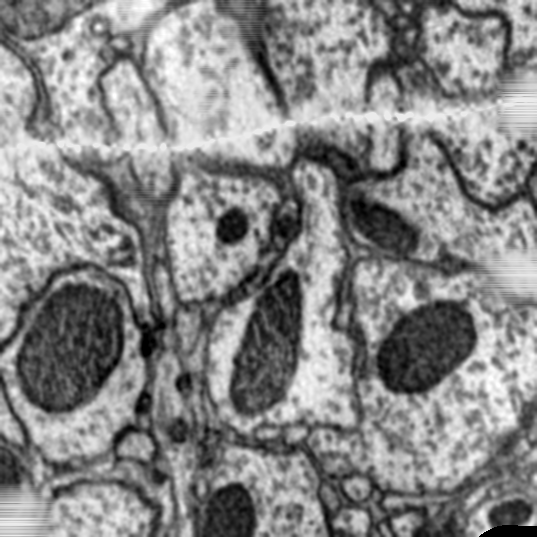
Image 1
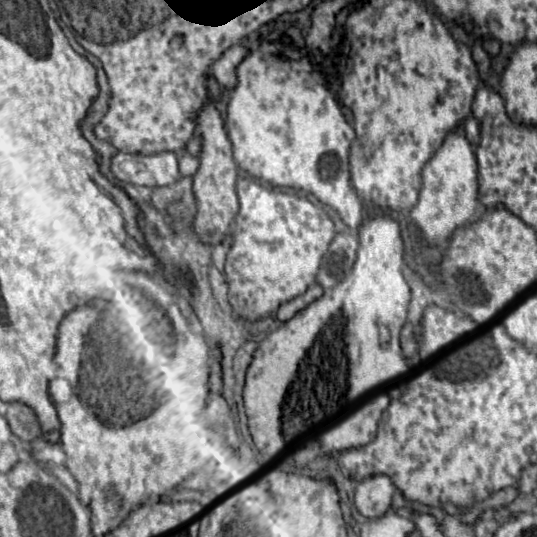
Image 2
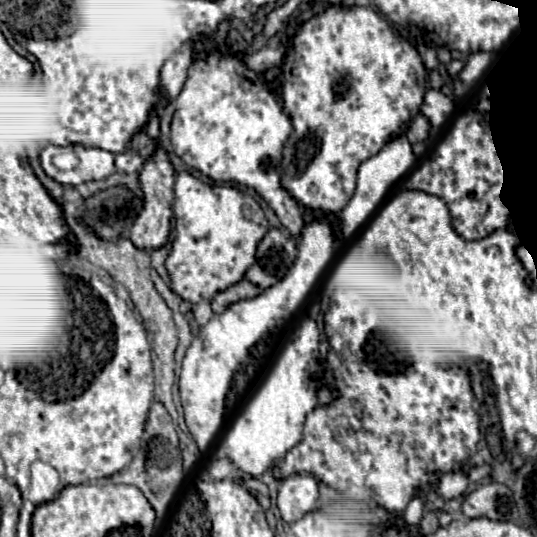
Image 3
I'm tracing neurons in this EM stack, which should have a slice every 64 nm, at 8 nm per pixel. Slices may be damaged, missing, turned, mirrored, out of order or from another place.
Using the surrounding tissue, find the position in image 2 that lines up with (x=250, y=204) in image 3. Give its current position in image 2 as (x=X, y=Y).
(x=314, y=209)

